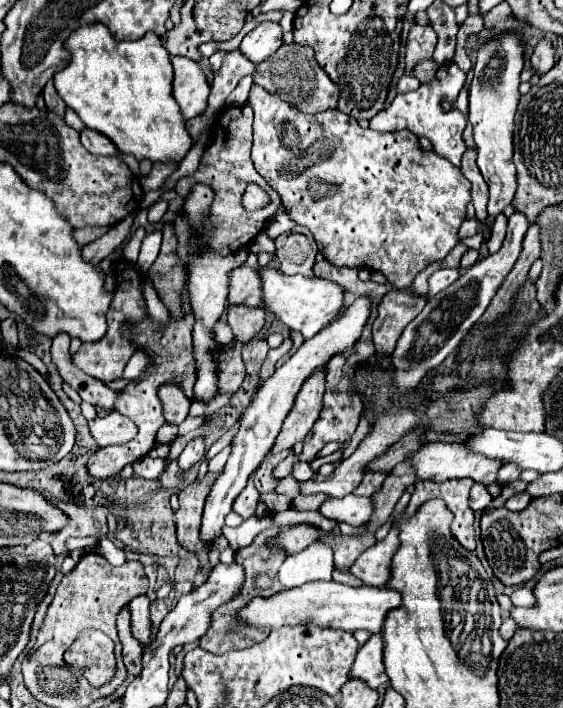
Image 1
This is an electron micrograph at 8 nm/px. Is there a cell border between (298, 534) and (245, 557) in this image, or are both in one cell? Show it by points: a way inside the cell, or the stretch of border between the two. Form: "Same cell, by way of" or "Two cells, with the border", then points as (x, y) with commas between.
Two cells, with the border (282, 528), (280, 536), (275, 537), (273, 540), (270, 540), (270, 546), (272, 548), (284, 549), (288, 553), (288, 555)

